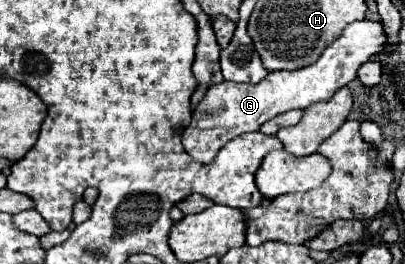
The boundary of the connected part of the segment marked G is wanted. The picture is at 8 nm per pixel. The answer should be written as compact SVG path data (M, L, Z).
M359 20L349 24L343 34L323 50L319 60L311 66L299 68L299 70L279 70L269 72L265 80L259 84L237 84L237 82L221 82L213 84L205 98L195 106L193 120L189 128L183 132L183 146L187 154L199 162L199 164L211 164L217 156L217 152L233 138L257 132L261 124L267 120L295 110L295 108L307 108L317 102L329 100L339 88L347 86L351 80L357 78L357 68L365 64L371 56L379 54L383 46L387 44L387 36L381 22L373 20Z

